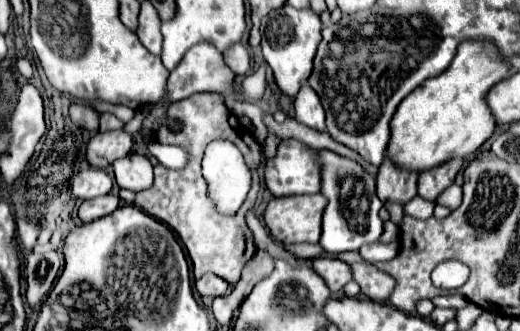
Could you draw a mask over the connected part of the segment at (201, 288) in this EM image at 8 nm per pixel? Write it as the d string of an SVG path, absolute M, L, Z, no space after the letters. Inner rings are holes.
M205 274L196 280L196 290L202 298L216 298L216 296L224 296L228 290L229 284L226 284L222 278L214 274Z

